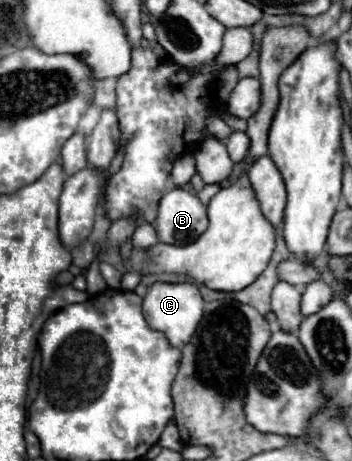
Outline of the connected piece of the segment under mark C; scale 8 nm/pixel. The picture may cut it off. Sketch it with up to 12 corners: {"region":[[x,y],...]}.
{"region":[[154,282],[144,318],[178,348],[200,324],[192,282]]}

